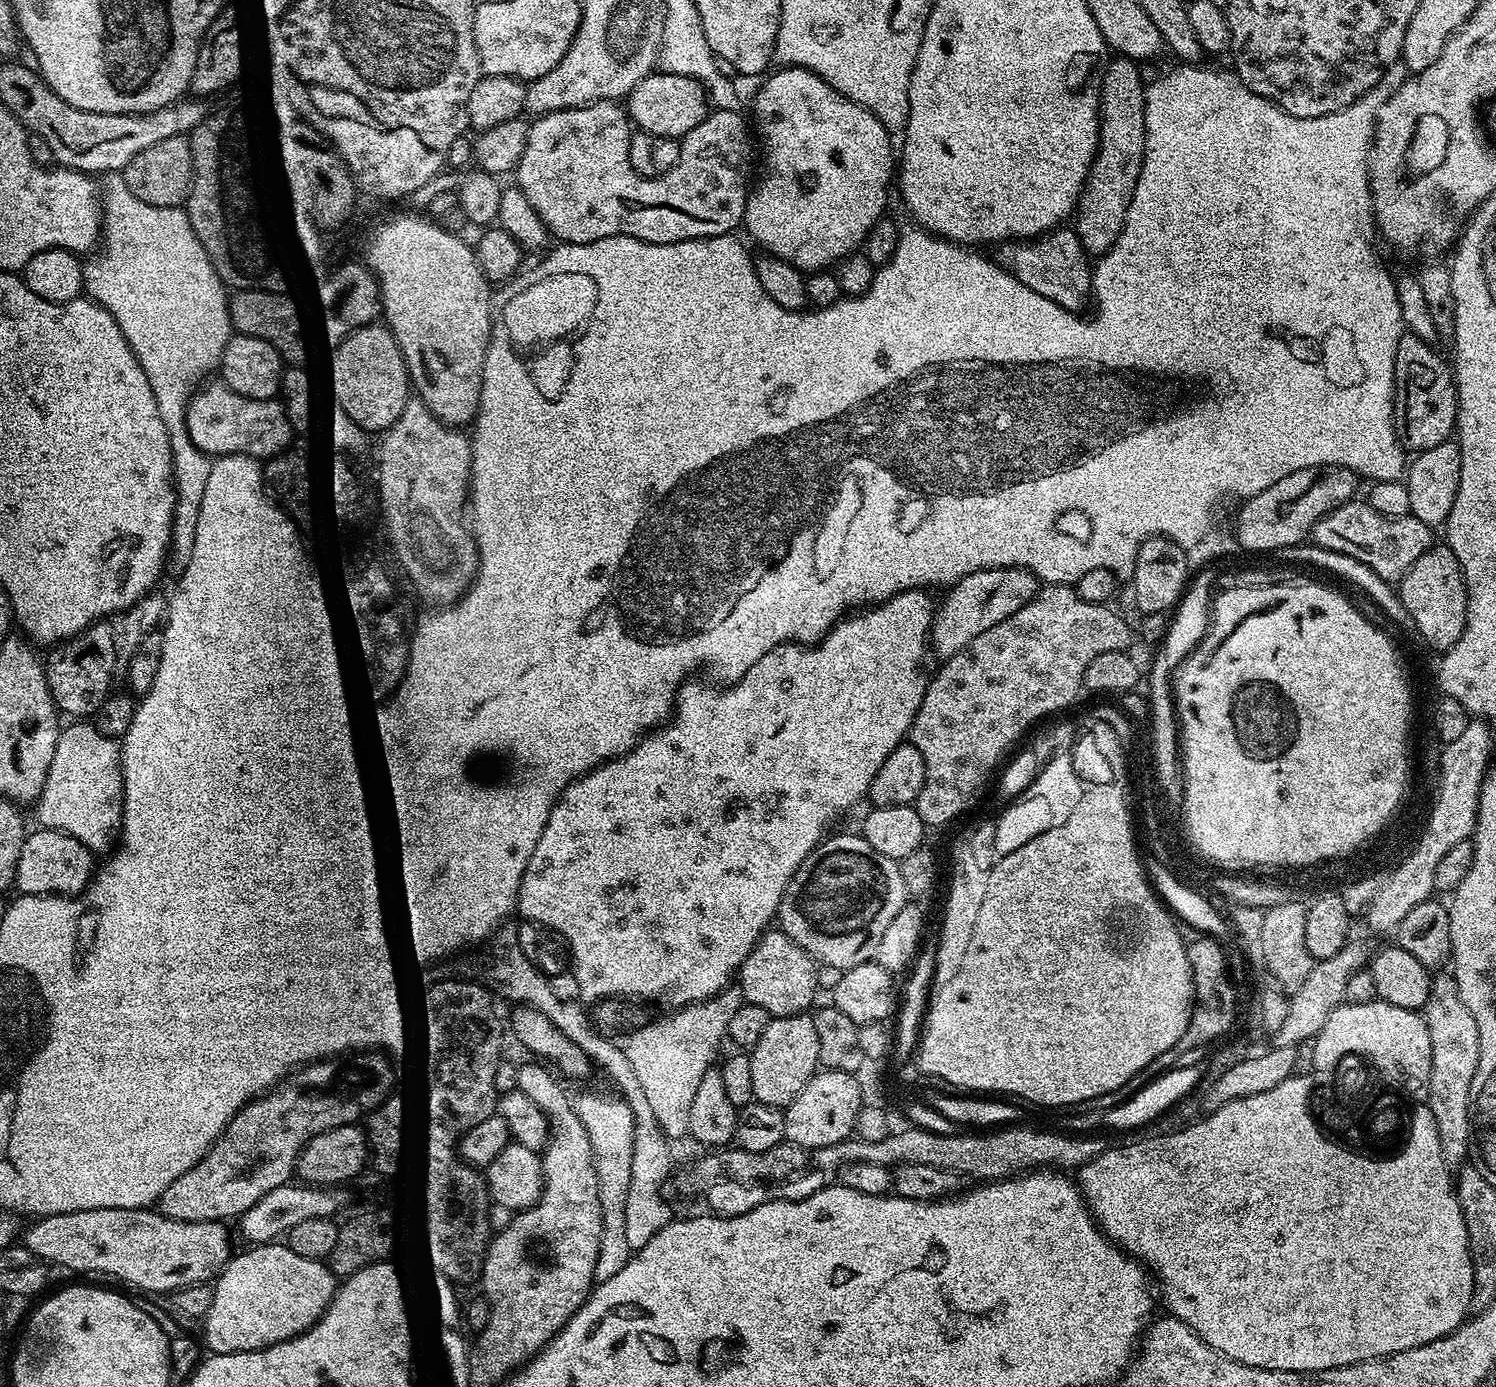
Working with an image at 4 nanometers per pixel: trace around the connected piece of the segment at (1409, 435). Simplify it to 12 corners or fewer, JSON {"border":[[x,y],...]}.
{"border":[[1401,335],[1392,425],[1417,454],[1450,440],[1456,381],[1431,343]]}

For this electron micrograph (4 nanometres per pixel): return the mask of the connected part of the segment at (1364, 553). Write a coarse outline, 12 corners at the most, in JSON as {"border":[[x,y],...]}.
{"border":[[1349,502],[1313,525],[1318,547],[1399,582],[1433,529]]}

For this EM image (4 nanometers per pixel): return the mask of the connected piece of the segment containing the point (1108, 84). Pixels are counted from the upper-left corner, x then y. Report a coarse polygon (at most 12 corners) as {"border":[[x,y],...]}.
{"border":[[1137,61],[1100,77],[1100,133],[1074,209],[1085,252],[1110,251],[1144,157]]}

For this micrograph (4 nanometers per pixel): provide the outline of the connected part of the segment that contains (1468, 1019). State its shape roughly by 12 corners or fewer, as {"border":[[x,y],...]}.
{"border":[[1451,975],[1435,976],[1426,1103],[1443,1160],[1471,1151],[1469,1086],[1480,1035]]}

